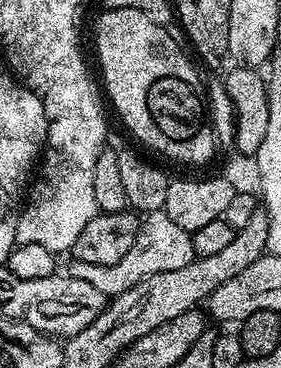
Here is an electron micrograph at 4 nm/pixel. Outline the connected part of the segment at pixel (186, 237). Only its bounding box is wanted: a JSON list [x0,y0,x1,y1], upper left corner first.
[70,210,197,297]

